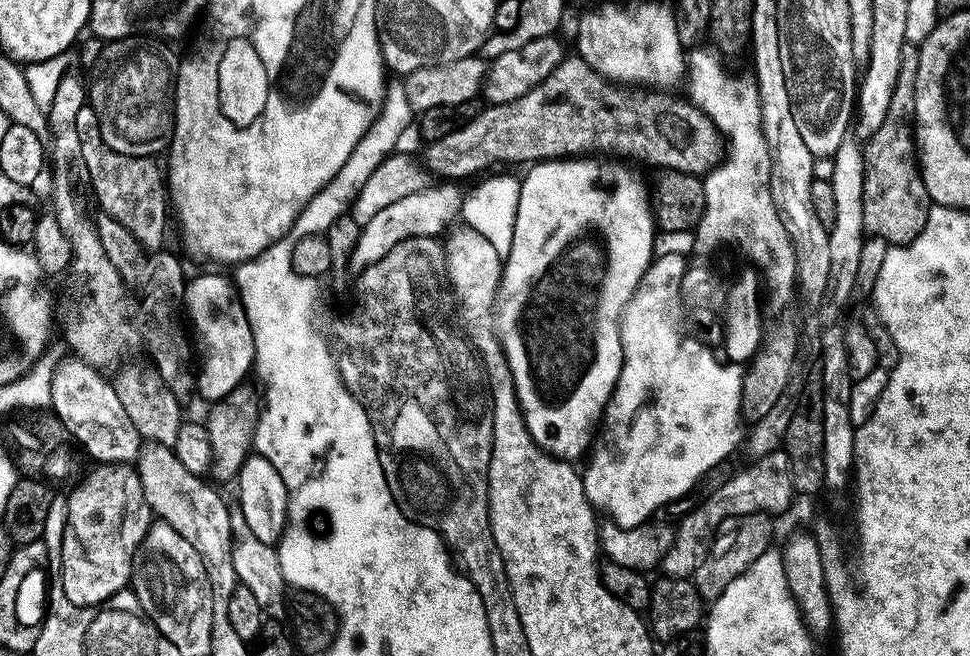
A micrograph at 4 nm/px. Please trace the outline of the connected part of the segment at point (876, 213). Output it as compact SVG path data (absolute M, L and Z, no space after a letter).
M905 42L900 54L898 78L894 82L894 90L890 94L890 106L886 110L886 118L872 136L867 137L864 148L863 184L861 186L862 222L868 236L877 236L890 246L903 246L922 234L922 226L926 226L930 201L924 179L918 163L918 145L914 135L914 117L916 114L916 79L920 65L920 49L917 45Z

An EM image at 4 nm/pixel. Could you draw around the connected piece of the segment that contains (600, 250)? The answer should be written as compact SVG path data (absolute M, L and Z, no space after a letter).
M559 158L536 162L527 169L528 177L523 177L520 185L520 201L518 214L514 226L514 238L510 246L510 254L503 261L498 293L498 338L502 343L504 353L508 359L512 377L515 380L516 393L520 398L520 408L524 412L524 421L537 445L551 456L558 456L561 460L576 462L580 455L583 457L589 451L594 440L595 429L601 423L604 408L608 399L616 388L616 379L620 376L620 367L624 365L624 343L620 337L620 326L624 312L640 287L643 274L610 274L608 256L612 254L610 242L634 242L630 240L630 220L618 218L618 208L610 202L614 196L608 196L608 190L616 188L616 180L622 180L626 175L624 167L613 160L588 160L592 158Z

